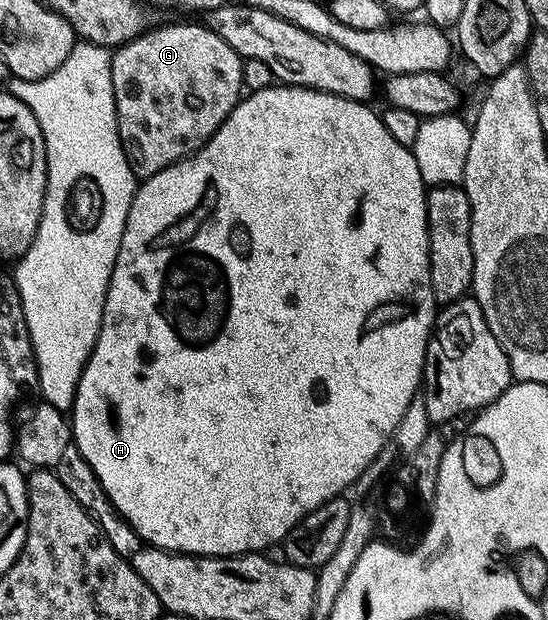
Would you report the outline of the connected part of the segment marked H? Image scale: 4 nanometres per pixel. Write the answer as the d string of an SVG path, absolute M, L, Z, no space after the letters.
M274 85L267 89L250 91L234 105L229 116L223 121L223 125L219 125L219 129L198 151L188 155L186 159L167 165L167 169L155 173L138 186L135 197L131 201L131 209L127 213L123 241L119 245L119 257L115 261L109 278L99 337L83 369L75 393L71 422L73 442L80 449L81 456L89 462L91 469L97 475L97 480L103 485L107 497L131 528L132 534L135 533L142 539L140 541L142 544L161 547L163 550L175 551L183 555L236 556L246 555L249 552L261 553L273 543L281 543L287 532L303 516L311 513L311 509L338 498L352 488L354 481L367 469L367 465L371 465L371 461L377 459L379 449L383 449L383 445L393 436L393 431L399 425L403 413L407 413L407 405L411 405L411 401L419 394L425 369L425 350L429 344L429 336L433 333L433 325L439 310L439 304L433 297L429 272L429 222L425 204L427 184L420 175L420 167L412 150L399 145L399 141L395 141L395 137L387 133L387 125L383 125L380 114L376 110L373 112L369 106L368 102L360 103L326 91L316 91L310 87Z

